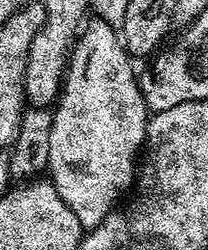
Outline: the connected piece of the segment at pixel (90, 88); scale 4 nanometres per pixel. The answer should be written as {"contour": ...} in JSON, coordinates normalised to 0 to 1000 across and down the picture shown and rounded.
{"contour":[[[457,64],[438,76],[423,76],[404,92],[380,144],[365,148],[356,184],[337,204],[327,228],[327,264],[308,300],[308,328],[293,344],[293,372],[279,388],[279,400],[269,404],[269,432],[250,444],[236,528],[236,648],[226,656],[236,716],[293,784],[298,804],[313,808],[322,824],[332,824],[337,840],[351,844],[351,856],[365,856],[370,880],[389,888],[409,920],[462,912],[462,904],[476,900],[481,888],[495,884],[529,848],[548,844],[548,832],[577,812],[572,792],[625,752],[639,728],[659,616],[668,608],[673,620],[673,608],[702,572],[716,436],[702,408],[692,404],[688,360],[668,312],[654,312],[630,252],[639,252],[635,228],[587,176],[587,156],[577,152],[567,124],[538,108],[534,96],[505,88],[476,68]]]}

